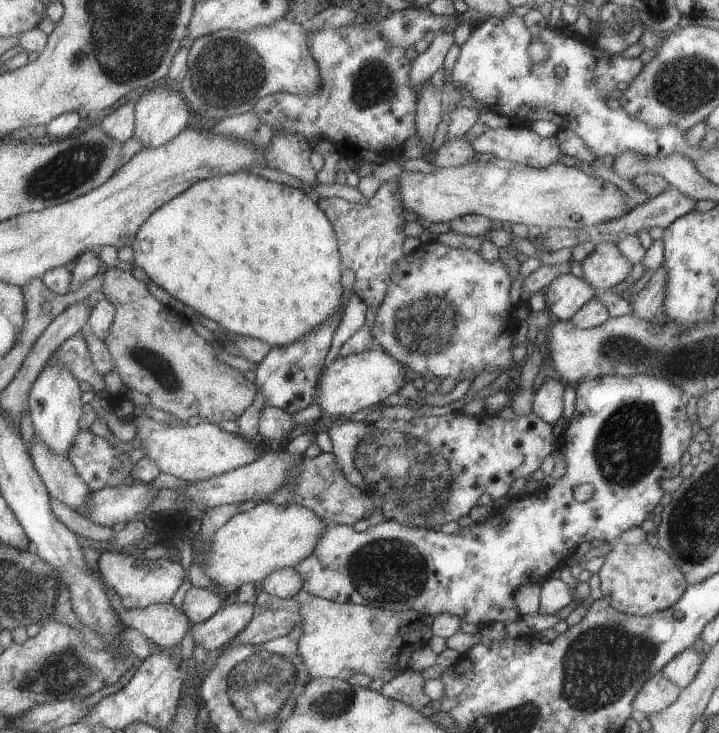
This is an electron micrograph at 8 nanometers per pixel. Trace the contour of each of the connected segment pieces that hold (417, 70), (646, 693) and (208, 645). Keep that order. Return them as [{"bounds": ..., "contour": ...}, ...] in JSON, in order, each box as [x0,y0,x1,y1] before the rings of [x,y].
[{"bounds":[410,31,454,92],"contour":[[[444,31],[435,33],[434,40],[427,50],[419,54],[410,67],[410,88],[420,92],[424,82],[428,82],[432,75],[444,66],[444,58],[448,50],[454,46],[454,35]]]},{"bounds":[632,672,680,715],"contour":[[[658,672],[638,690],[632,708],[646,715],[660,712],[676,702],[680,691],[674,682],[668,680],[662,672]]]},{"bounds":[193,602,257,652],"contour":[[[236,602],[204,624],[193,625],[193,637],[208,652],[224,648],[248,629],[257,616],[257,604]]]}]

